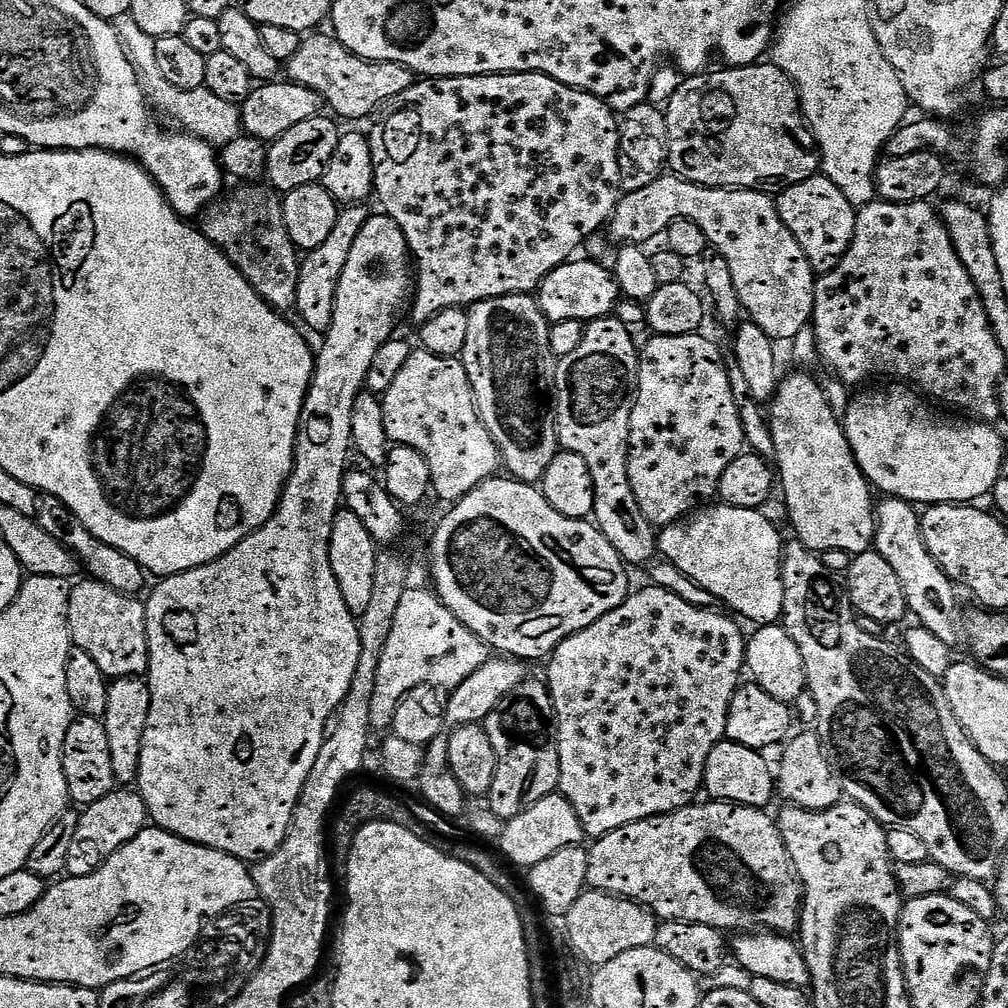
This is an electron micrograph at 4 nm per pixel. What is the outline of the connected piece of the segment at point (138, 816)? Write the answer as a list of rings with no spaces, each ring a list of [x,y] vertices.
[[[113,790],[98,802],[87,805],[79,813],[76,829],[66,858],[68,876],[85,876],[104,865],[126,842],[133,840],[149,823],[144,799],[136,790]]]

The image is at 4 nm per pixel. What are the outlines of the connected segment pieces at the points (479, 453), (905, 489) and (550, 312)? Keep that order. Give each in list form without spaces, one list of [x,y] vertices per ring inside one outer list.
[[[423,350],[413,351],[398,378],[394,378],[394,386],[383,393],[382,403],[389,441],[393,445],[410,446],[426,458],[432,479],[431,491],[437,492],[442,499],[458,501],[483,480],[497,475],[496,445],[476,412],[470,378],[459,359],[435,356]]]
[[[915,391],[912,392],[868,392],[865,396],[856,396],[848,405],[842,419],[844,433],[869,485],[877,493],[884,492],[880,494],[885,497],[897,496],[913,506],[980,502],[987,492],[989,495],[995,489],[998,474],[1006,463],[1003,438],[988,422],[936,424],[935,414]]]
[[[569,259],[568,263],[560,264],[544,279],[535,293],[534,299],[540,306],[544,319],[557,324],[563,320],[582,320],[591,322],[603,320],[617,310],[616,303],[622,300],[620,287],[616,285],[616,277],[600,264],[592,260]]]

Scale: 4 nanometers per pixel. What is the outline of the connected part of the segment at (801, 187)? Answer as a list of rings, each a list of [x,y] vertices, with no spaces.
[[[823,174],[811,176],[806,182],[787,185],[781,192],[784,193],[778,196],[776,209],[786,230],[794,234],[813,269],[817,273],[827,274],[834,266],[838,266],[852,245],[857,209],[850,204],[846,194],[842,194],[842,190],[838,190],[838,186],[834,186],[834,182],[830,182]]]

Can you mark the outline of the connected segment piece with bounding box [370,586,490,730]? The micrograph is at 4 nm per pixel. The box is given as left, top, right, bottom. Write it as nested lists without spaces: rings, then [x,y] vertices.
[[[407,588],[402,594],[402,602],[398,602],[398,610],[394,610],[394,626],[390,626],[390,638],[384,643],[374,694],[370,698],[373,729],[389,727],[392,711],[411,688],[428,684],[437,690],[454,690],[490,658],[488,645],[454,618],[435,591],[425,588]]]

